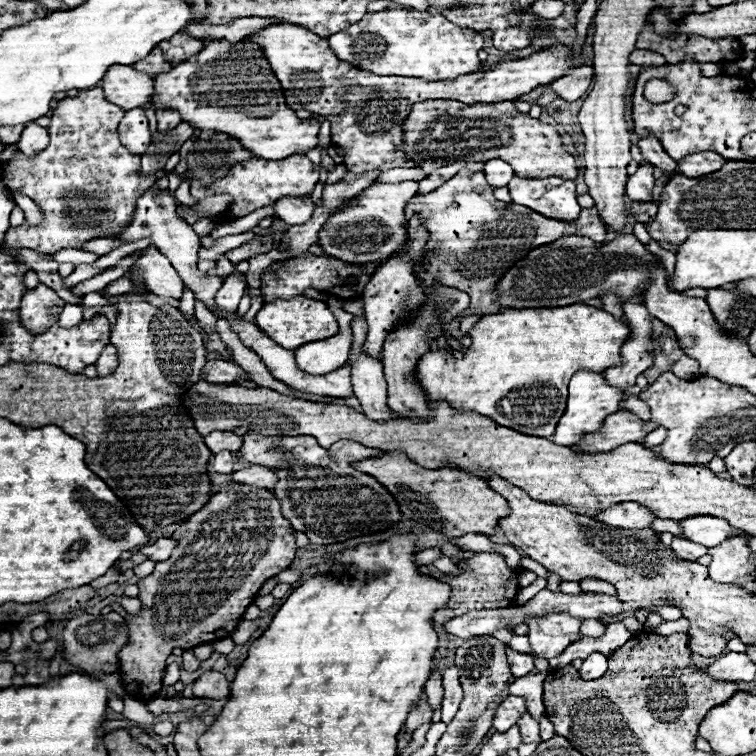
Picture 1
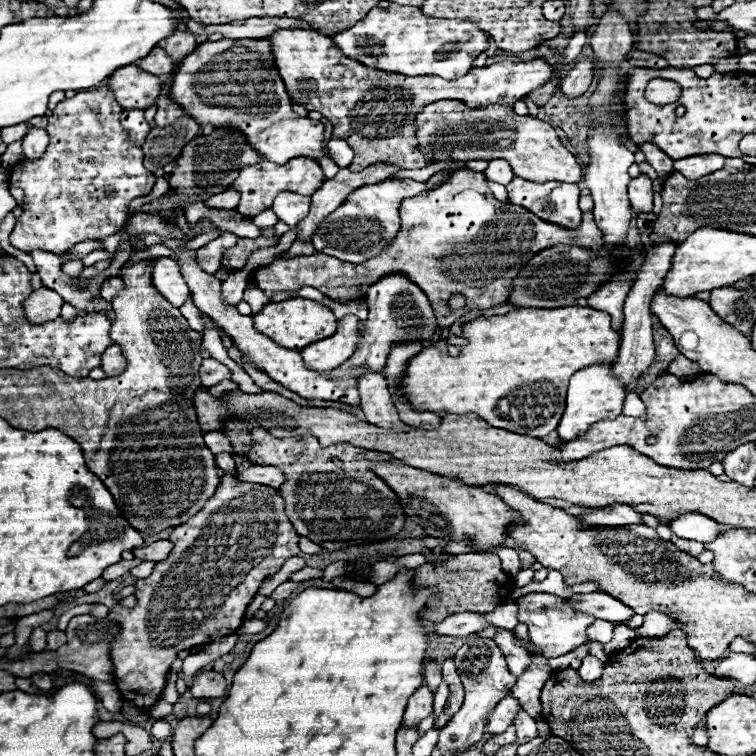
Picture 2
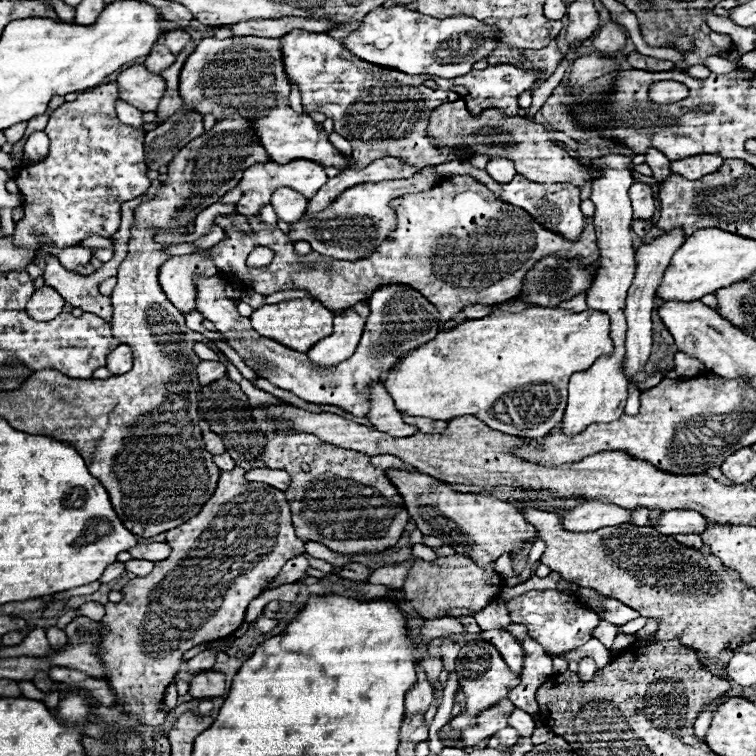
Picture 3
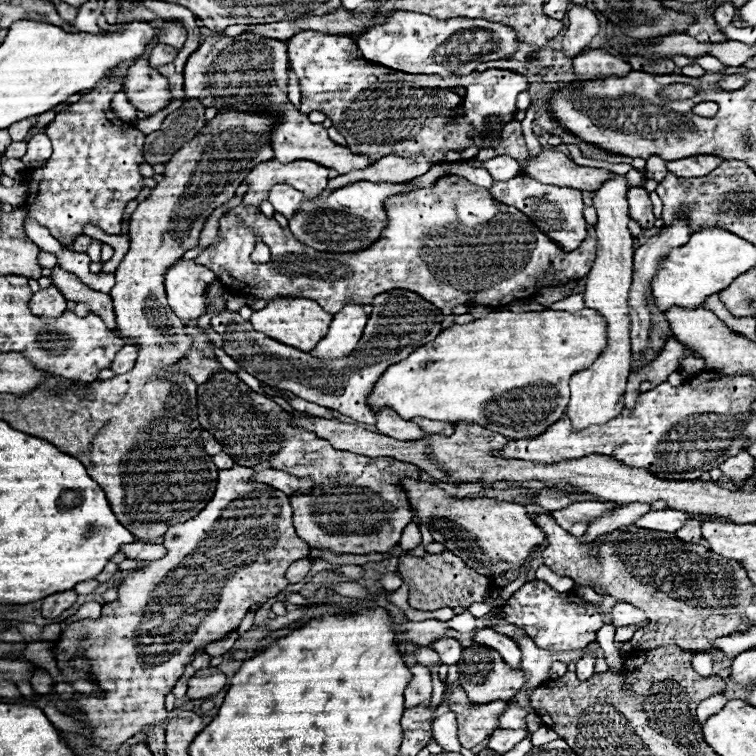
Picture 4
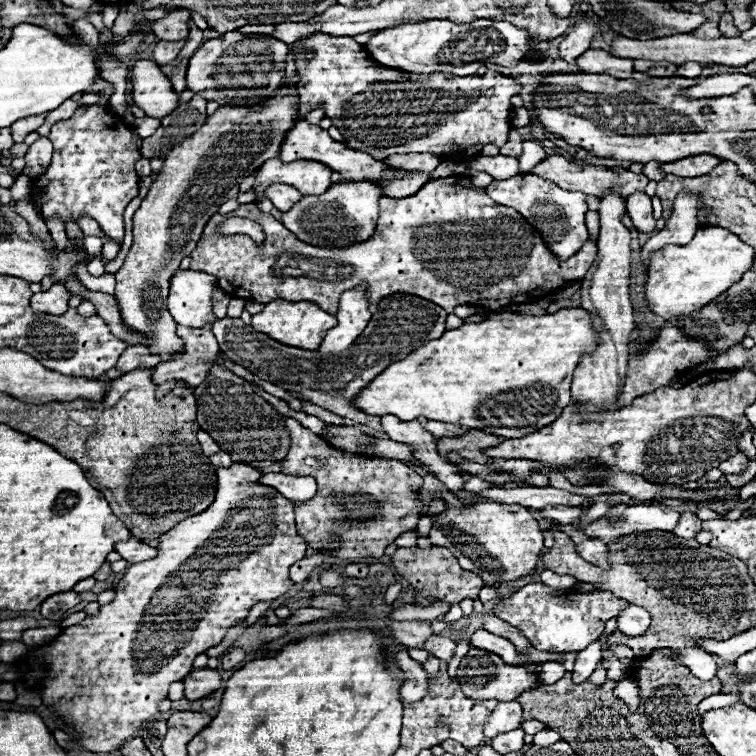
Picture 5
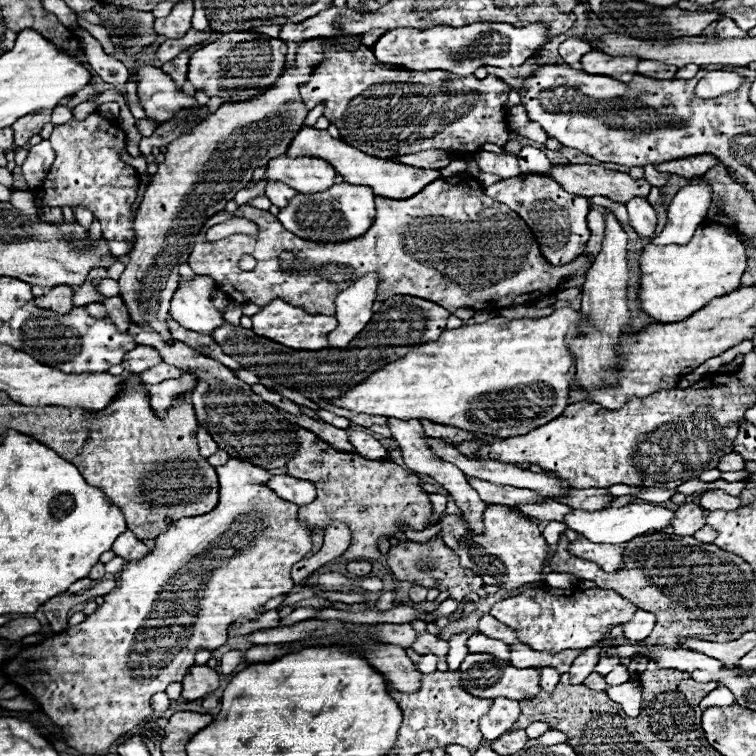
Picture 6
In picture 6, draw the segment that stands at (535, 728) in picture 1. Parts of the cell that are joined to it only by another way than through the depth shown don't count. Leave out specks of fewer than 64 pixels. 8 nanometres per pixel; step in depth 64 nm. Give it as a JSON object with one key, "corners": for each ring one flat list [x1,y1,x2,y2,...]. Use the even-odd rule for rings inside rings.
{"corners":[[496,698,490,712,480,718,480,730,486,740,496,740,500,738,500,734,510,732,518,718,520,718,518,700]]}

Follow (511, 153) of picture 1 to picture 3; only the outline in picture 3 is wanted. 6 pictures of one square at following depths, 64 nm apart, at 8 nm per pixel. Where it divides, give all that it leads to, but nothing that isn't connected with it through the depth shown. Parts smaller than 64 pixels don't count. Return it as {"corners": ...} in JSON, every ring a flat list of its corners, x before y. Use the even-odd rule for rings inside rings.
{"corners":[[462,100,444,102,440,104,440,108,430,110,426,118,428,118,426,136,434,144,446,146,456,154,462,154,462,158,472,158,476,154,486,154,488,158,512,158,512,162,516,164,516,172,532,182,540,184,566,182,574,186,584,186,598,176,598,172,592,166,580,164,564,148,552,142,550,130,534,120,522,116,506,116,496,108,488,108,480,112,480,116,474,116,468,112],[468,150,470,154,466,154]]}

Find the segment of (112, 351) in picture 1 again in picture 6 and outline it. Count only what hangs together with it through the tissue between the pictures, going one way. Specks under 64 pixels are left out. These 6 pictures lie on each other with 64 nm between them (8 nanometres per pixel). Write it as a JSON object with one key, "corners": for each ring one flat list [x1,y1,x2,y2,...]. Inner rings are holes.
{"corners":[[136,346,134,350,130,350,124,356,122,368,128,370,130,374,136,374,136,372,140,374,140,372,144,372,144,370,148,370,160,362,162,362,162,358,160,358,158,350,154,350,150,346]]}

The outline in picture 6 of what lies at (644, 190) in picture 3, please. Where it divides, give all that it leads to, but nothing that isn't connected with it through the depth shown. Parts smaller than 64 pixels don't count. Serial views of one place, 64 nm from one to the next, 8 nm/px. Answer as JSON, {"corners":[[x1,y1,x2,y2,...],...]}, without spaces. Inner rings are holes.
{"corners":[[632,198,628,204,628,214,630,214,630,226,640,234,640,236,652,236,656,228,656,214,654,208,646,198]]}

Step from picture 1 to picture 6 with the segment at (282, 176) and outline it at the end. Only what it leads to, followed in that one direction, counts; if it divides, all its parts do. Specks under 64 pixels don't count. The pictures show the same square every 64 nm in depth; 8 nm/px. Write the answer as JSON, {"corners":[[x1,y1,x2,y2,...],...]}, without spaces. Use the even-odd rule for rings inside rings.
{"corners":[[272,158,266,166,266,182,282,182,300,194,324,192,334,184,336,170,320,158]]}

